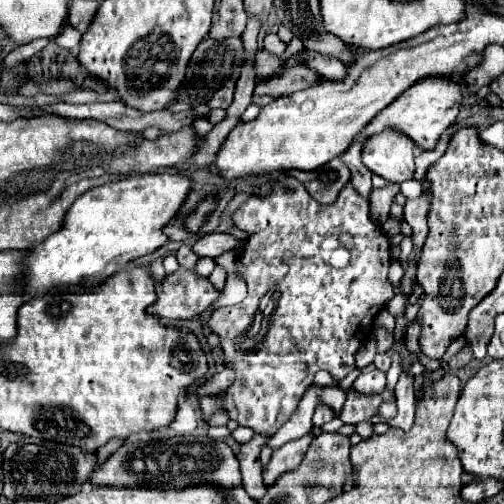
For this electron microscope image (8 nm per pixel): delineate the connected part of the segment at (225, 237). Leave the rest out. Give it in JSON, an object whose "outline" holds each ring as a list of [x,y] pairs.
{"outline":[[[211,232],[209,236],[199,238],[191,248],[197,256],[209,256],[209,258],[217,258],[219,254],[235,248],[237,240],[229,234],[219,234],[219,232]]]}

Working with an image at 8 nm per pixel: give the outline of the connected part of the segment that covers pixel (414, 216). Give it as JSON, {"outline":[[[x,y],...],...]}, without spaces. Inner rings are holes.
{"outline":[[[423,178],[423,194],[415,200],[407,200],[405,204],[405,220],[407,224],[413,228],[413,244],[417,250],[417,256],[421,252],[421,246],[429,234],[429,226],[427,226],[427,214],[429,214],[429,182]]]}

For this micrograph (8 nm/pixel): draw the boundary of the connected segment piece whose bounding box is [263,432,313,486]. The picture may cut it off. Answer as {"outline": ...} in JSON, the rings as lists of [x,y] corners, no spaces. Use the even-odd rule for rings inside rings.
{"outline":[[[309,432],[303,438],[293,440],[293,442],[287,442],[281,448],[273,450],[273,456],[271,456],[269,464],[263,468],[263,484],[265,486],[271,486],[283,472],[295,470],[301,464],[303,454],[307,452],[311,440],[313,440],[313,434]]]}

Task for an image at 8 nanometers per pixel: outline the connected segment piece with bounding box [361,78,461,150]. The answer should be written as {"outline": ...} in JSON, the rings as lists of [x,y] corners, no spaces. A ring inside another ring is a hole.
{"outline":[[[429,78],[413,84],[405,96],[399,96],[381,116],[375,116],[369,122],[369,128],[361,132],[361,138],[367,140],[369,136],[375,136],[377,132],[383,132],[385,128],[393,128],[405,136],[409,136],[415,144],[419,144],[423,150],[433,150],[439,136],[455,122],[461,108],[461,88],[453,80],[441,80],[441,78]]]}

